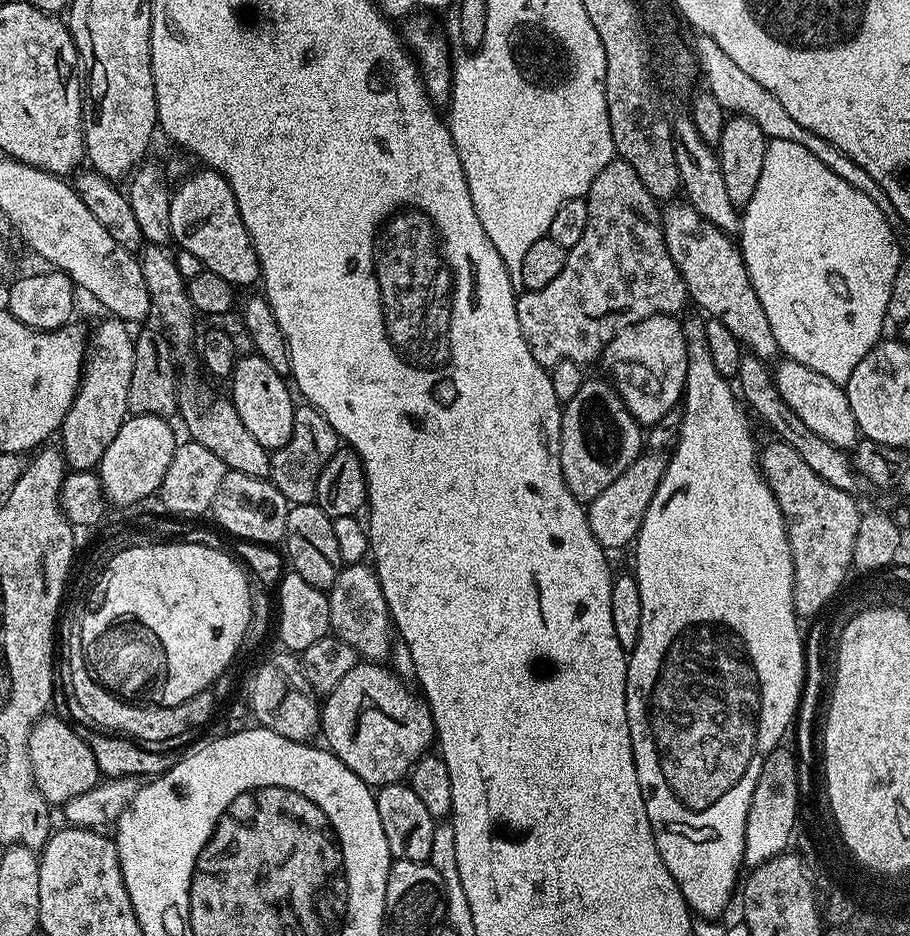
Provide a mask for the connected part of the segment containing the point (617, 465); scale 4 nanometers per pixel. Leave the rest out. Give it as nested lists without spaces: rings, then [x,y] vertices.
[[[585,379],[575,397],[565,401],[561,409],[559,479],[581,502],[605,495],[607,487],[645,451],[645,429],[629,414],[615,385],[604,380]]]

